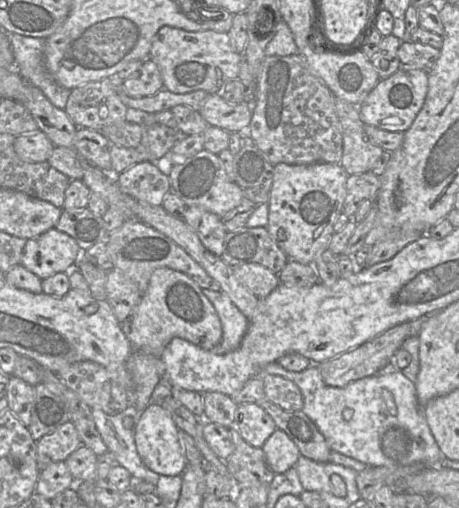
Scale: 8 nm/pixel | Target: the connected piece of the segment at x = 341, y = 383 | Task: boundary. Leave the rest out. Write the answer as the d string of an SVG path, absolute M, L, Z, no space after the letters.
M426 314L416 320L397 325L362 345L350 349L334 358L318 364L319 372L325 384L332 387L345 387L349 383L375 375L381 371L388 371L392 368L391 363L394 354L402 348L403 342L412 336L417 336L423 324L433 314Z

